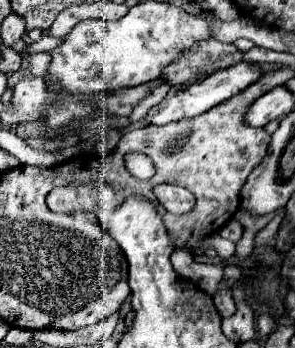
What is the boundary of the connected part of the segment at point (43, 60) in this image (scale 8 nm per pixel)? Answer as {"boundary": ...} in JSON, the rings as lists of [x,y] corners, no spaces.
{"boundary":[[[41,52],[41,54],[29,54],[29,66],[31,66],[31,72],[35,76],[45,76],[47,64],[49,64],[49,56],[45,52]]]}

